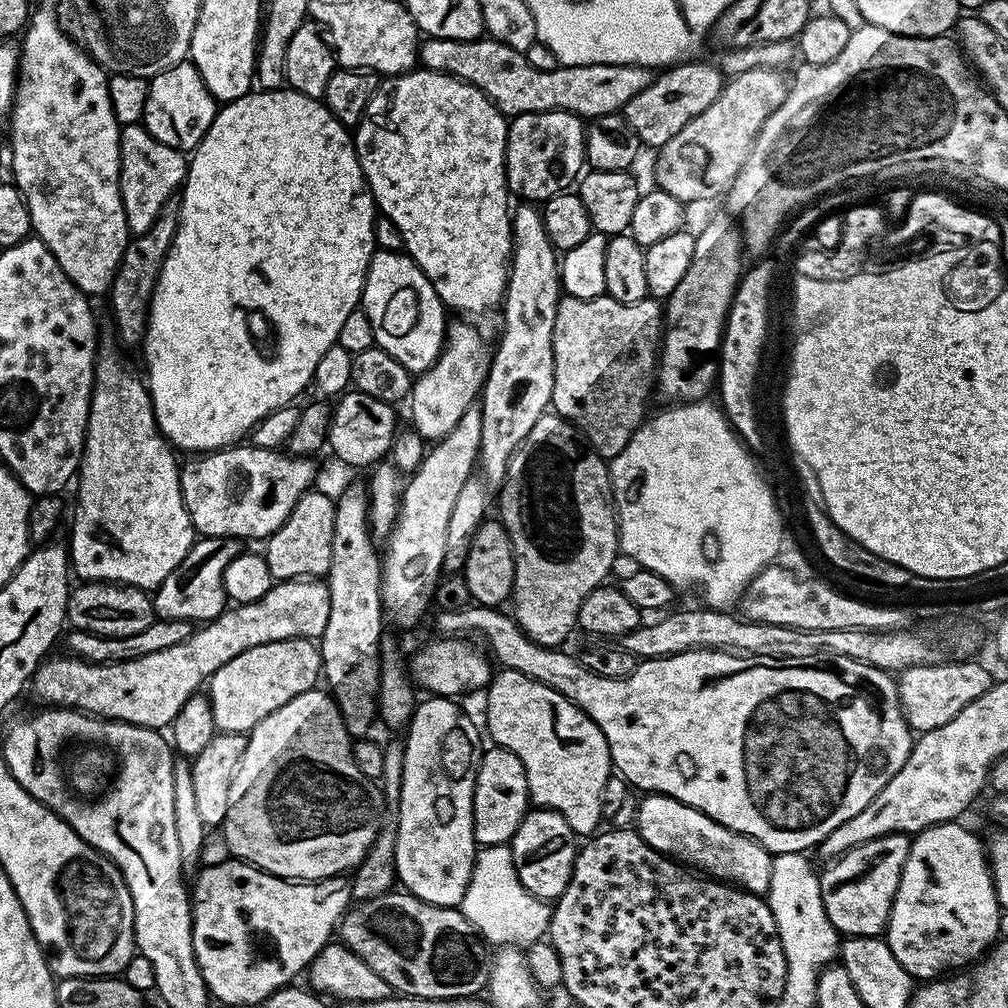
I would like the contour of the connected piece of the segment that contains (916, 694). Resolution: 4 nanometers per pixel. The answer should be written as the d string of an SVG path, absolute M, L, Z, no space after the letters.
M956 658L951 662L914 665L899 673L896 689L900 695L900 708L913 733L929 732L938 730L938 726L946 726L954 714L966 710L974 698L982 698L982 694L992 688L994 676L988 673L986 665L974 659Z

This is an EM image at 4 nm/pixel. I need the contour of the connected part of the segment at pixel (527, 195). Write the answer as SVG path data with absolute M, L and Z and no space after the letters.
M527 112L511 117L506 138L506 182L513 197L521 196L524 202L543 202L560 192L567 192L577 183L578 177L585 171L583 119L569 112Z

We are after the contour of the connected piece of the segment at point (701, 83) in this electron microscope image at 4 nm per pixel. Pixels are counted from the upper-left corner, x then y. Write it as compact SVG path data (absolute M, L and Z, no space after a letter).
M677 62L665 67L646 90L639 91L626 102L622 110L624 122L632 127L634 134L638 134L641 145L648 147L649 144L652 150L658 150L670 142L670 138L674 138L690 118L698 118L698 114L702 114L724 88L726 76L717 65L716 69L712 64L688 63Z

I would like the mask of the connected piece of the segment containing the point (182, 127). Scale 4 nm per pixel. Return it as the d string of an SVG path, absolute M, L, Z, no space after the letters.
M190 62L175 64L148 80L148 97L143 125L149 134L171 148L195 149L214 122L218 111L217 101L206 90L198 70Z

